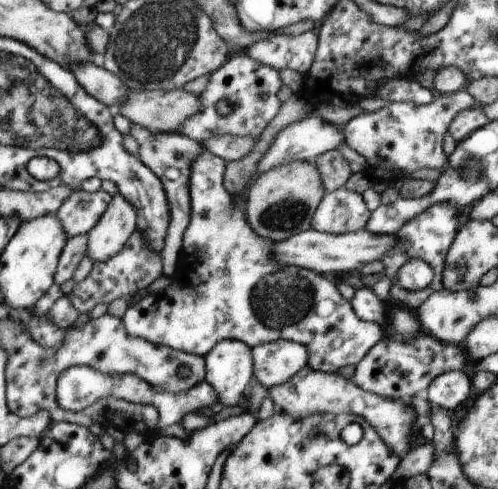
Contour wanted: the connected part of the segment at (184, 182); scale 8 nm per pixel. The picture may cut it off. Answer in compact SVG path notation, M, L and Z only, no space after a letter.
M131 124L128 135L138 145L137 158L156 175L167 193L167 203L169 206L170 220L167 228L167 235L164 239L164 246L158 255L162 264L162 275L171 277L176 270L177 262L182 257L182 235L187 227L190 214L190 201L188 192L188 177L191 164L198 158L204 150L201 143L194 142L188 137L177 132L171 133L149 133L141 126Z

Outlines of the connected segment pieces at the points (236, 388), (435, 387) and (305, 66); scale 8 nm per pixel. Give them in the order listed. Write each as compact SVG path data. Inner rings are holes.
M220 341L204 358L204 382L211 386L224 407L238 406L251 374L251 348L244 343Z
M448 371L436 377L422 393L433 406L443 410L455 410L474 392L471 381L462 371Z
M315 30L299 35L273 33L251 44L244 53L251 60L268 65L278 72L290 69L301 79L315 63L317 42Z

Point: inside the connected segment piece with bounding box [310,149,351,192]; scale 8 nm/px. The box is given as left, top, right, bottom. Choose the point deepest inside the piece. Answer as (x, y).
(334, 171)

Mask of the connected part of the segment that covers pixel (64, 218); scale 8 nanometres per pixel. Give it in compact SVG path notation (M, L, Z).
M80 189L70 193L55 213L65 230L66 240L87 233L105 213L111 201L111 196L101 189L93 193Z

